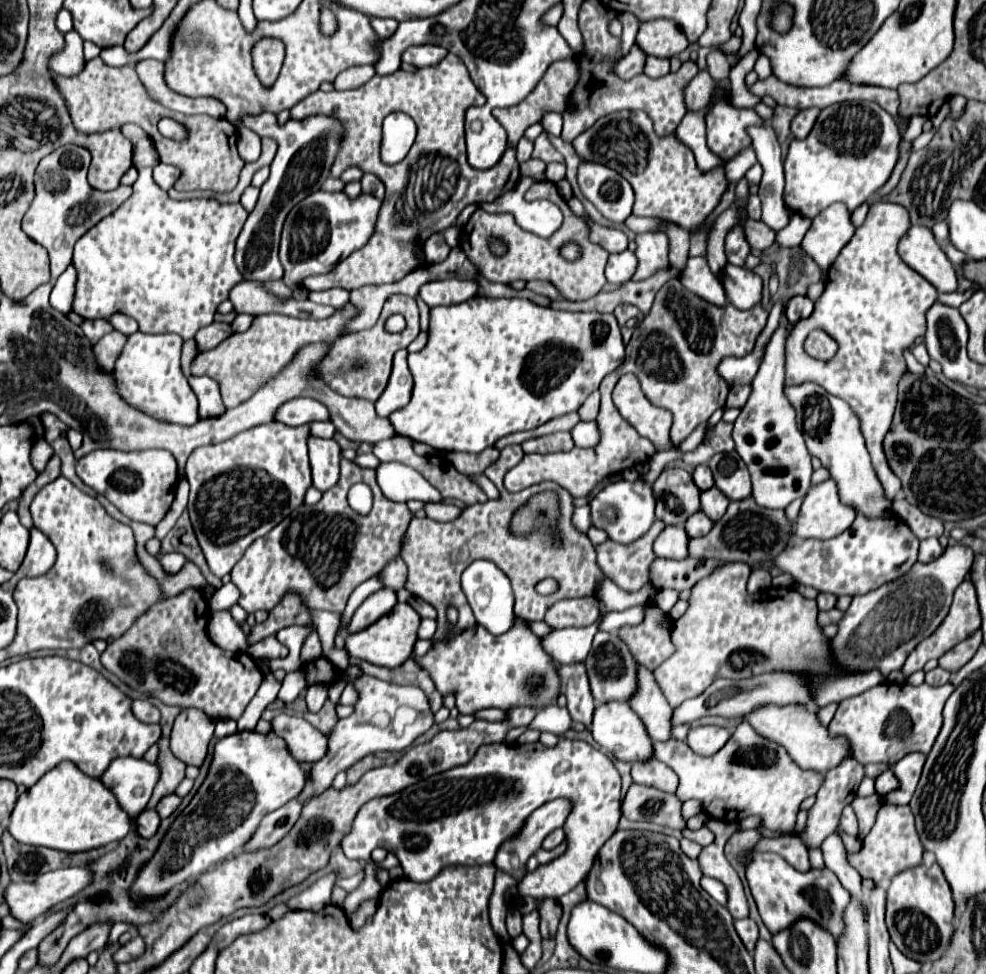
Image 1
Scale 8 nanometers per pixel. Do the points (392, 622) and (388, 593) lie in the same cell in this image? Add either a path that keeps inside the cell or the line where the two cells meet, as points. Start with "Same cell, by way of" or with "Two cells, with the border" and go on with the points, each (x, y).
Two cells, with the border (346, 634), (359, 632), (370, 626), (370, 624), (374, 624), (385, 613), (391, 612), (392, 608), (398, 603)

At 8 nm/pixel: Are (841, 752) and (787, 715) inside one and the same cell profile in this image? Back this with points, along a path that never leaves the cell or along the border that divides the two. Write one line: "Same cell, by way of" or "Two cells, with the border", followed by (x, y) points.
Same cell, by way of (812, 739)

